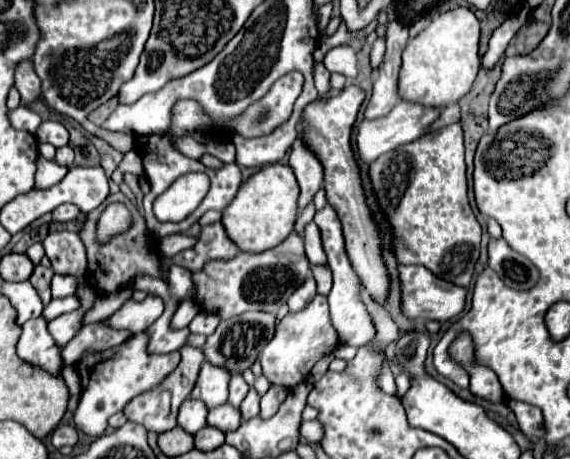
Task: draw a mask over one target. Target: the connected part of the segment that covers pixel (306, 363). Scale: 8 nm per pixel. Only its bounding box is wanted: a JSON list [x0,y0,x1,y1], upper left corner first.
[260,295,338,389]

